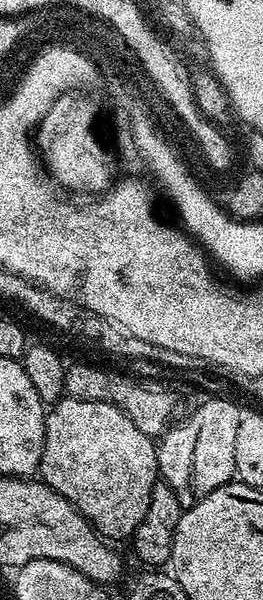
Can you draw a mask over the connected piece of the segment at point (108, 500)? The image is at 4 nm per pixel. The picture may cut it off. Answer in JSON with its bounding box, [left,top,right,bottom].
[39,397,158,540]

